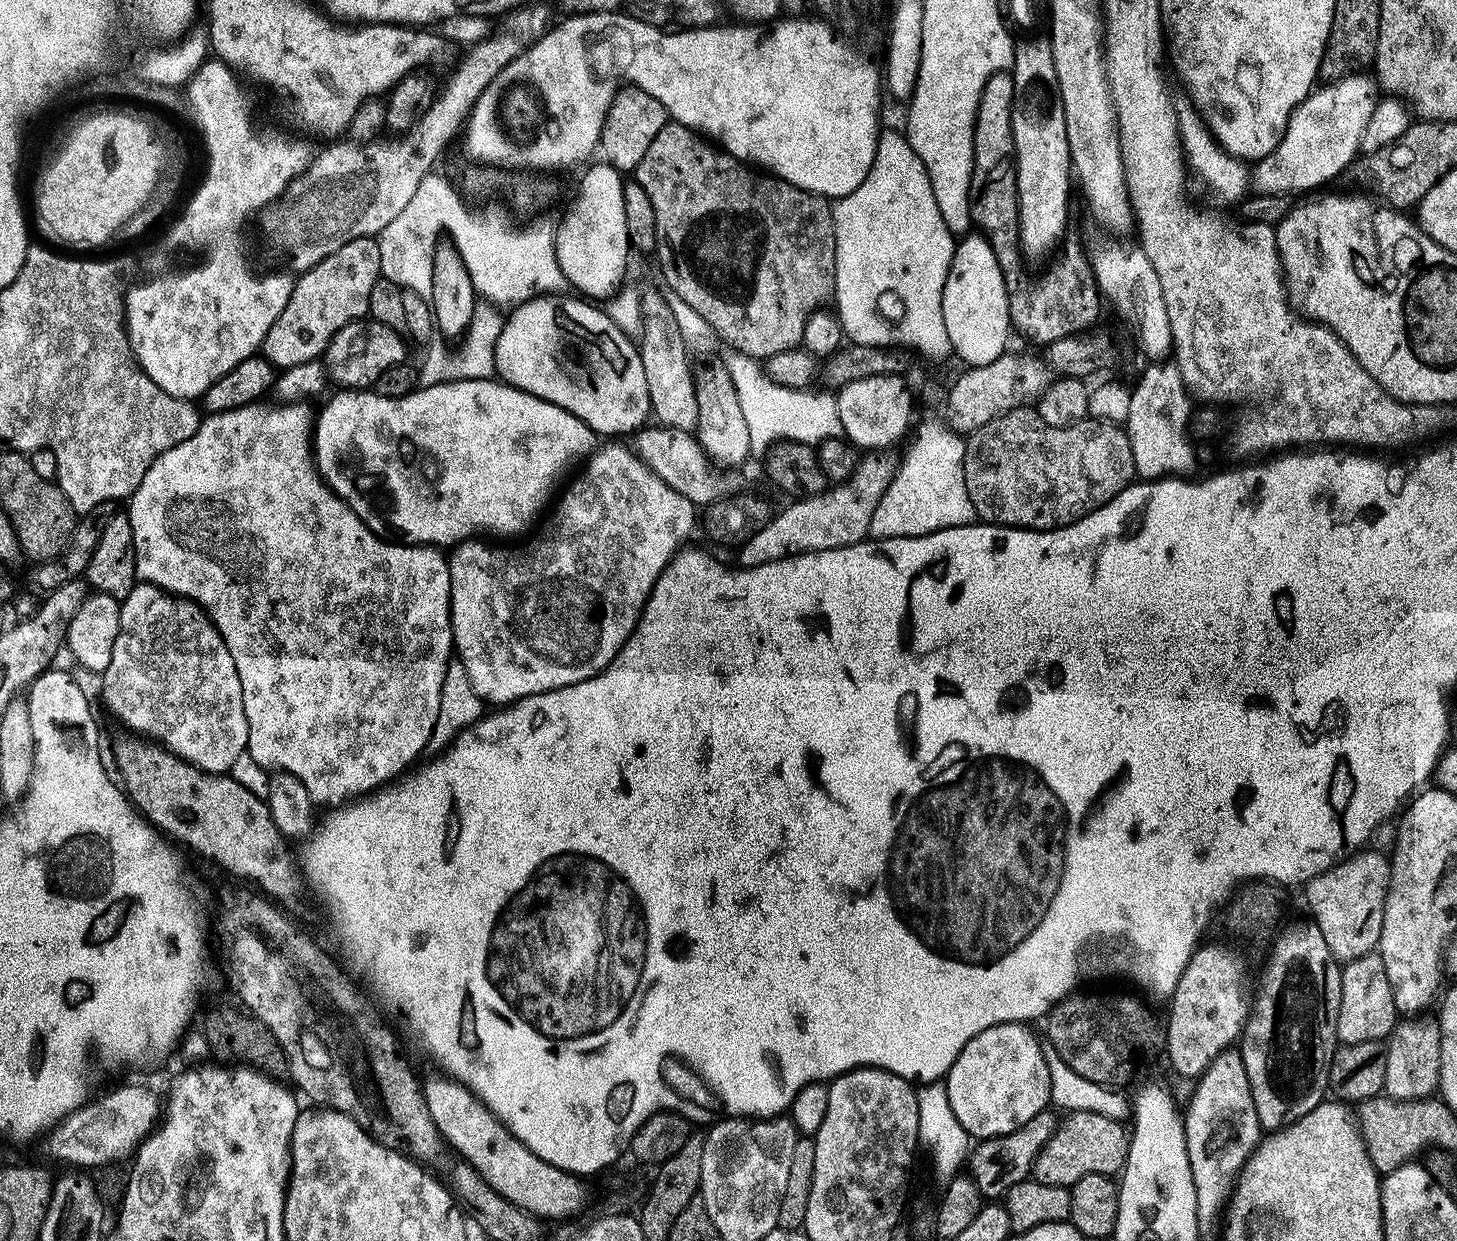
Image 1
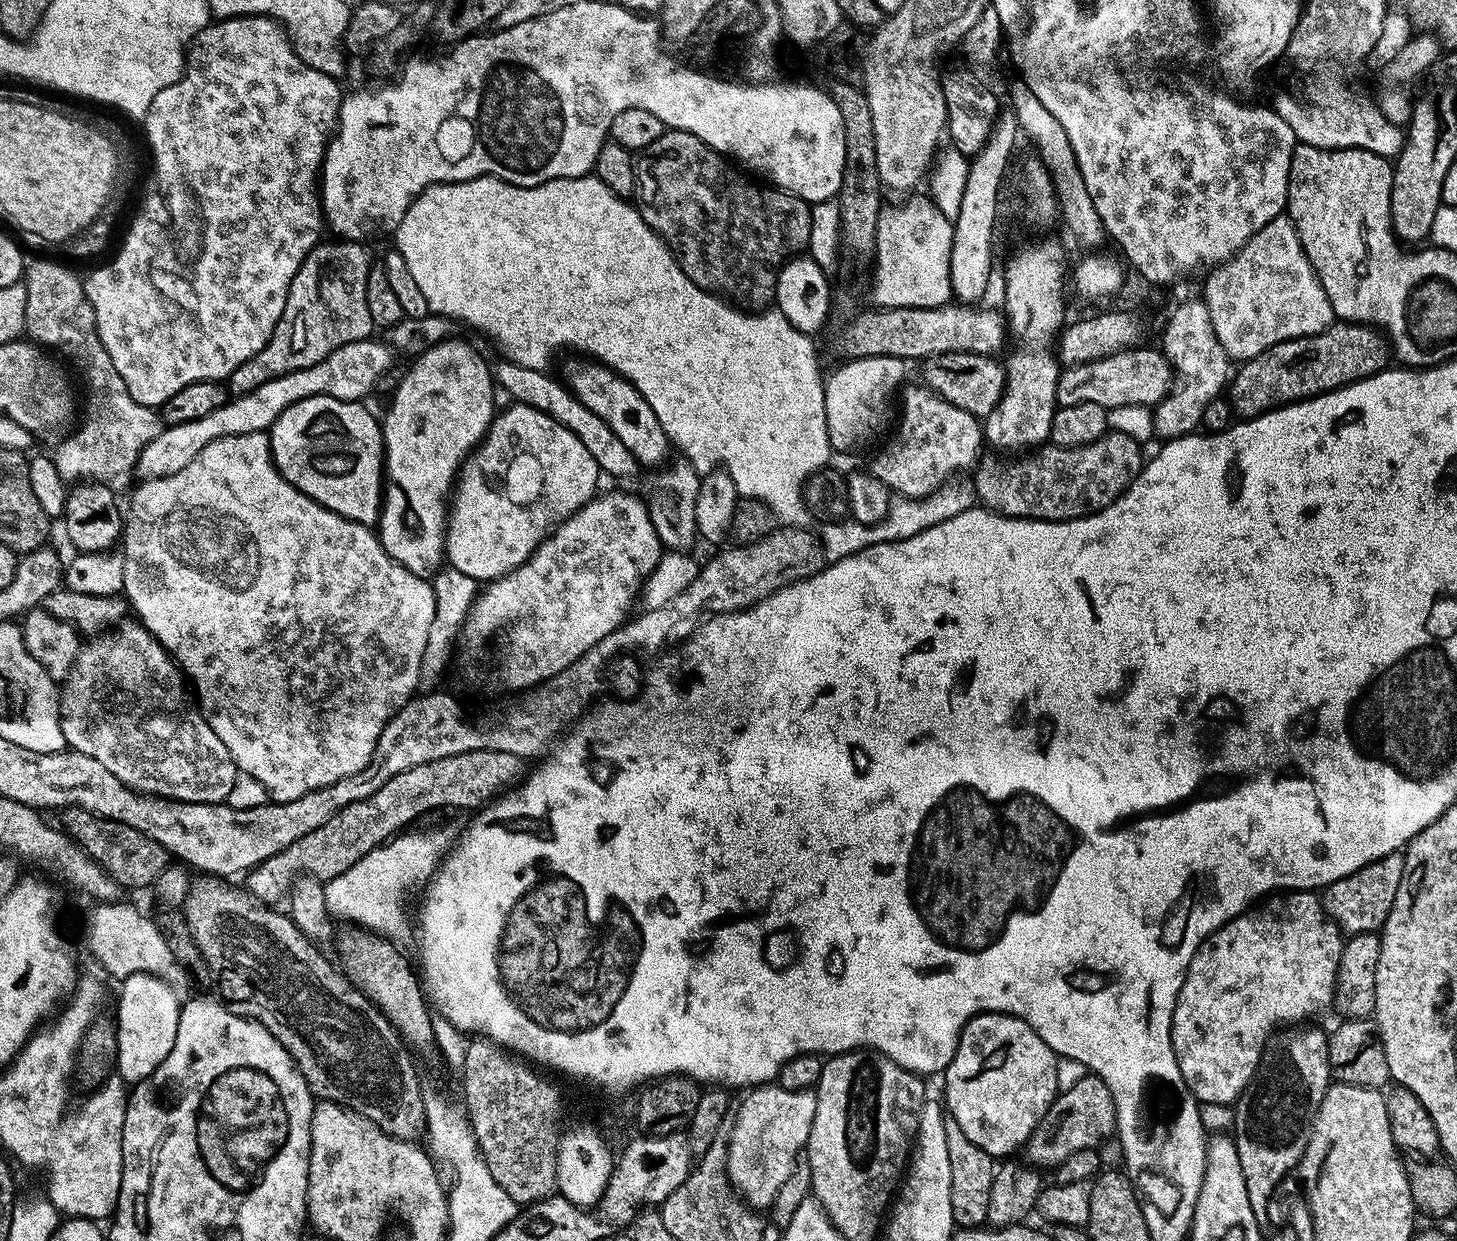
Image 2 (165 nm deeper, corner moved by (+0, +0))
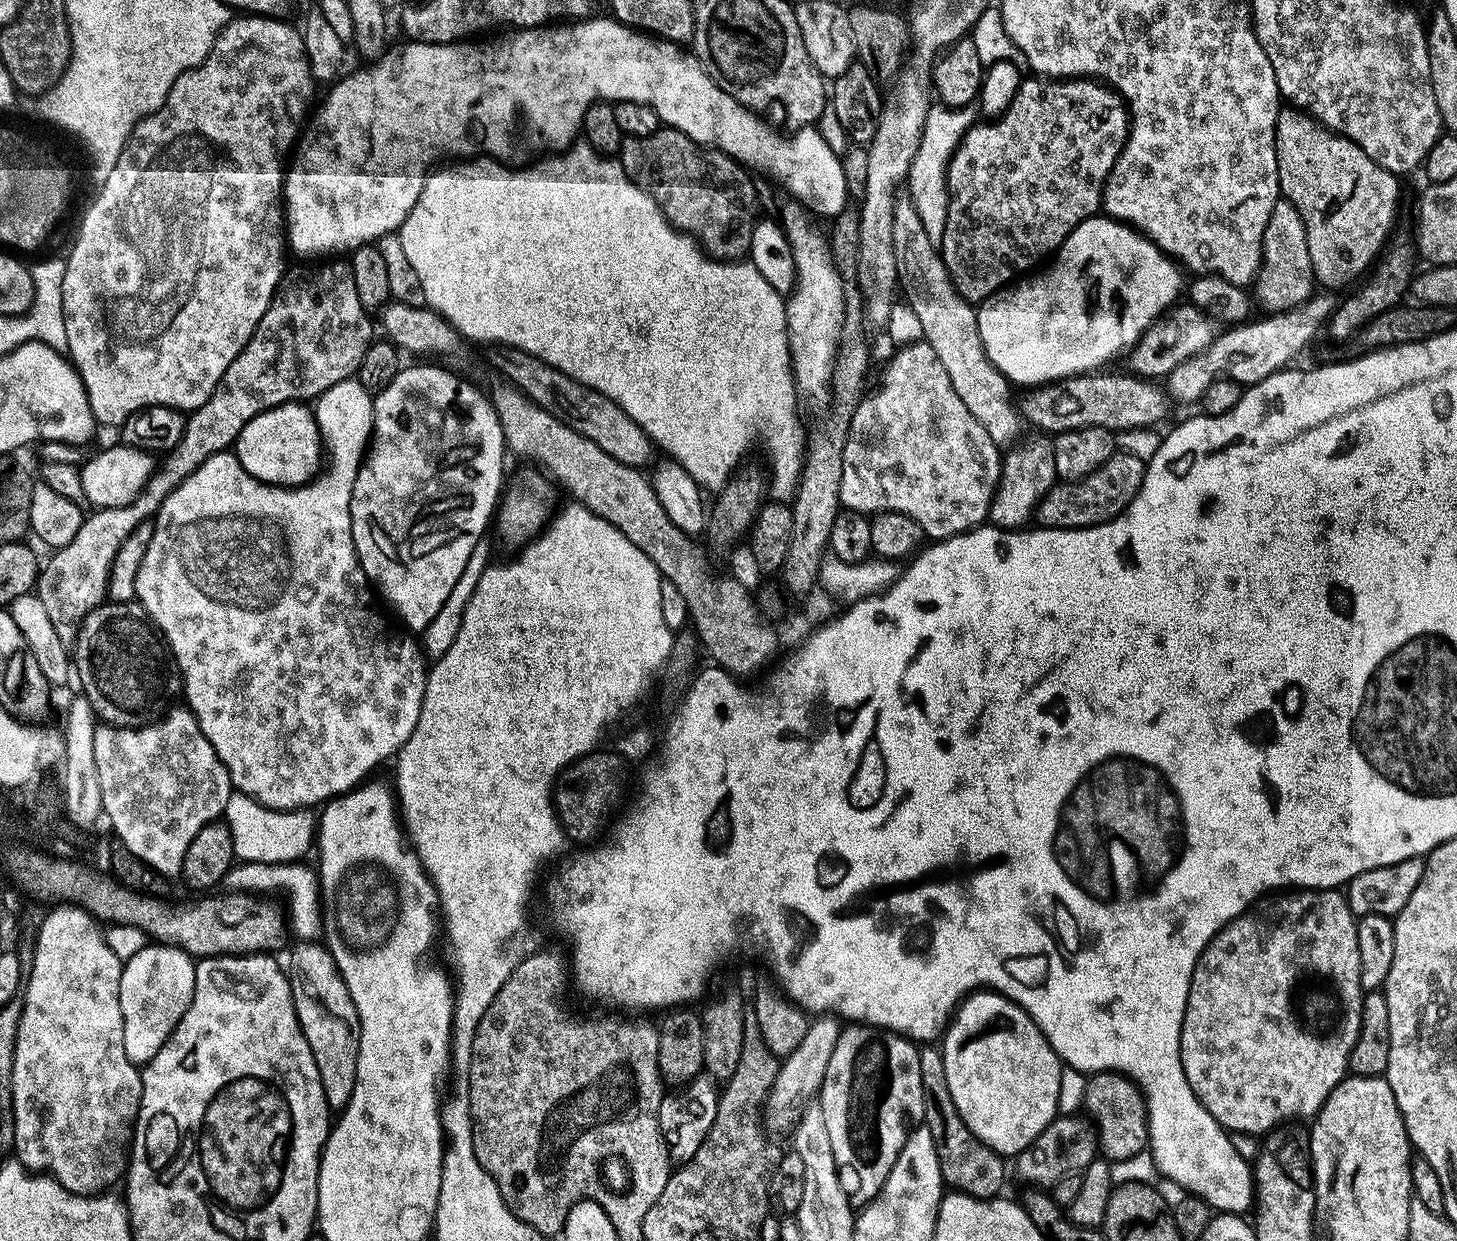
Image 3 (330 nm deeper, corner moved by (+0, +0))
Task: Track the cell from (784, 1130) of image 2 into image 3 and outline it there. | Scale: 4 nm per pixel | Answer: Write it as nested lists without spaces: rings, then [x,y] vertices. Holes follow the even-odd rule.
[[[824,1014],[813,1019],[809,1023],[806,1038],[802,1038],[802,1046],[798,1046],[794,1054],[783,1057],[766,1105],[766,1124],[773,1133],[791,1133],[795,1129],[802,1105],[808,1102],[803,1100],[808,1100],[811,1096],[813,1099],[819,1093],[826,1078],[826,1065],[830,1063],[830,1054],[834,1054],[834,1046],[838,1043],[841,1027],[841,1021],[832,1014]]]

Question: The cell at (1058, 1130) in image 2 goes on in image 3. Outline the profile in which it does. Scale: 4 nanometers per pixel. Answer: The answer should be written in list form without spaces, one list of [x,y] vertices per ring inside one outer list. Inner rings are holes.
[[[1121,1072],[1095,1073],[1086,1086],[1082,1108],[1095,1127],[1098,1152],[1103,1159],[1109,1162],[1132,1160],[1147,1149],[1148,1111],[1144,1094]]]

